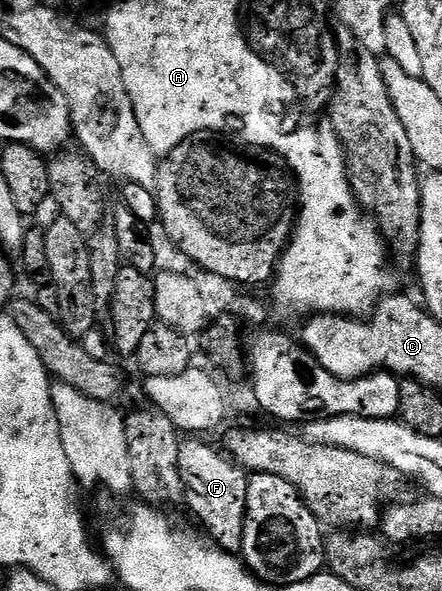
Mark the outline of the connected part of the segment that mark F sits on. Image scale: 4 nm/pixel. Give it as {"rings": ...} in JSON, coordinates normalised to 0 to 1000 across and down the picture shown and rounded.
{"rings":[[[419,743],[405,756],[400,788],[419,819],[419,854],[455,880],[452,893],[471,904],[480,920],[511,936],[536,939],[543,937],[550,919],[566,802],[498,758],[480,760],[455,746],[462,745]]]}

